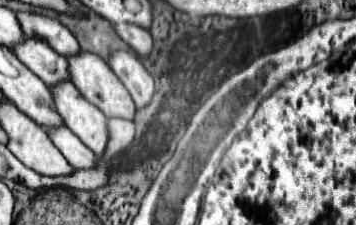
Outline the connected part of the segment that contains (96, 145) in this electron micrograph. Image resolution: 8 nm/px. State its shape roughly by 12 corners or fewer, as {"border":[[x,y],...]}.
{"border":[[63,80],[49,88],[63,124],[95,154],[107,116]]}

